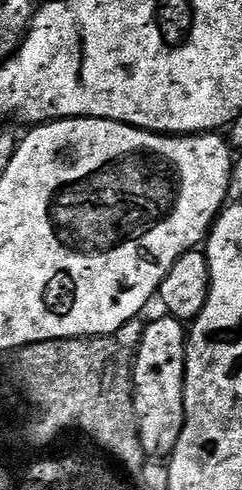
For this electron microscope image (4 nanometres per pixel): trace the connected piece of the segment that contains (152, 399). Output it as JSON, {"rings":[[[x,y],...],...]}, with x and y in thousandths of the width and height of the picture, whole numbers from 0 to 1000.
{"rings":[[[661,641],[649,653],[595,661],[579,692],[579,712],[562,718],[562,739],[545,745],[545,788],[562,818],[562,867],[587,894],[587,918],[628,935],[690,933],[736,910],[736,894],[760,876],[760,712],[769,669],[715,645]]]}

